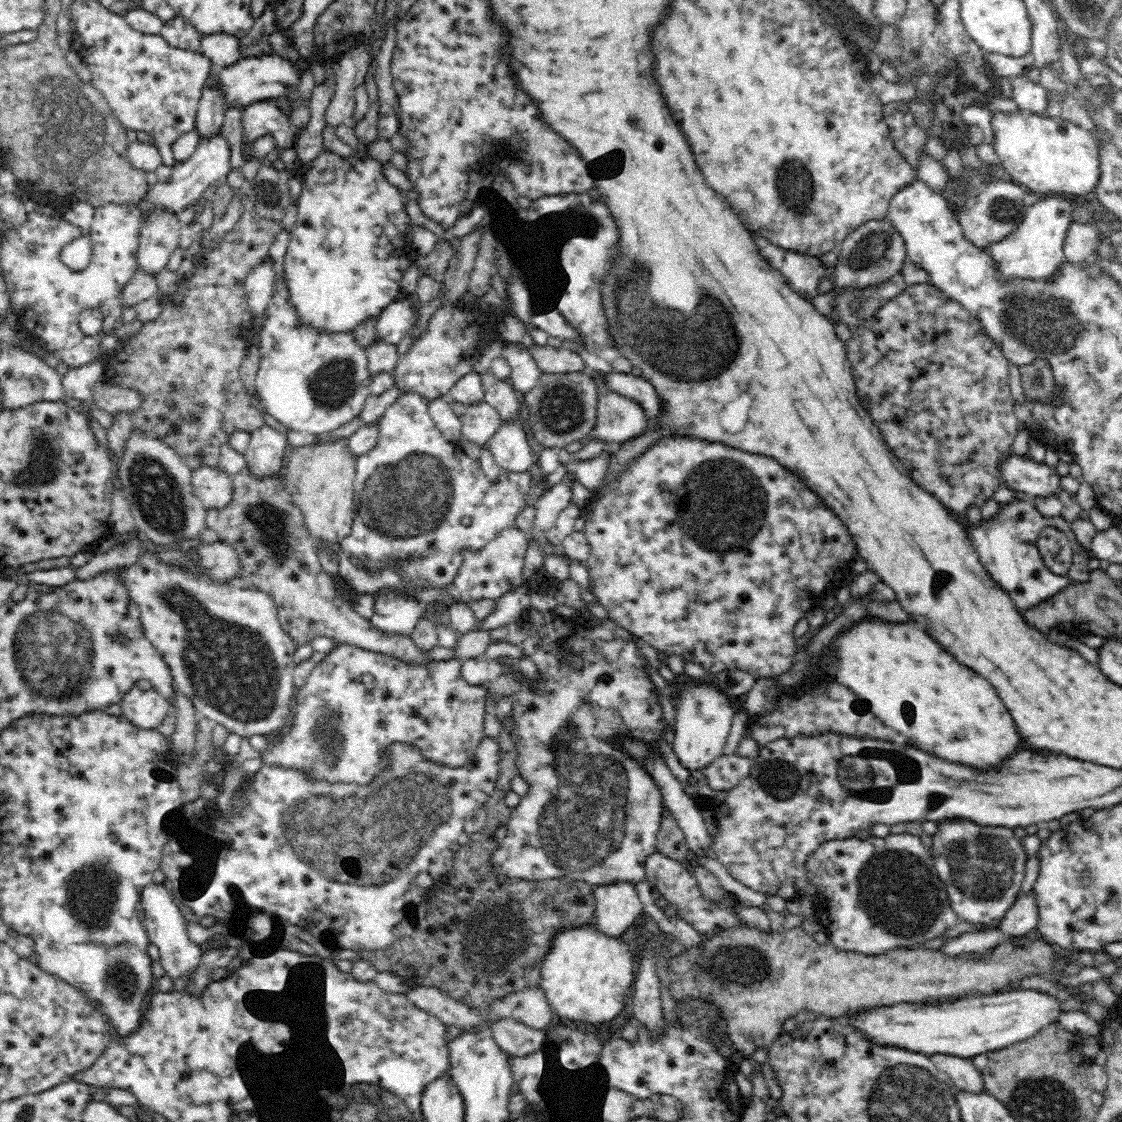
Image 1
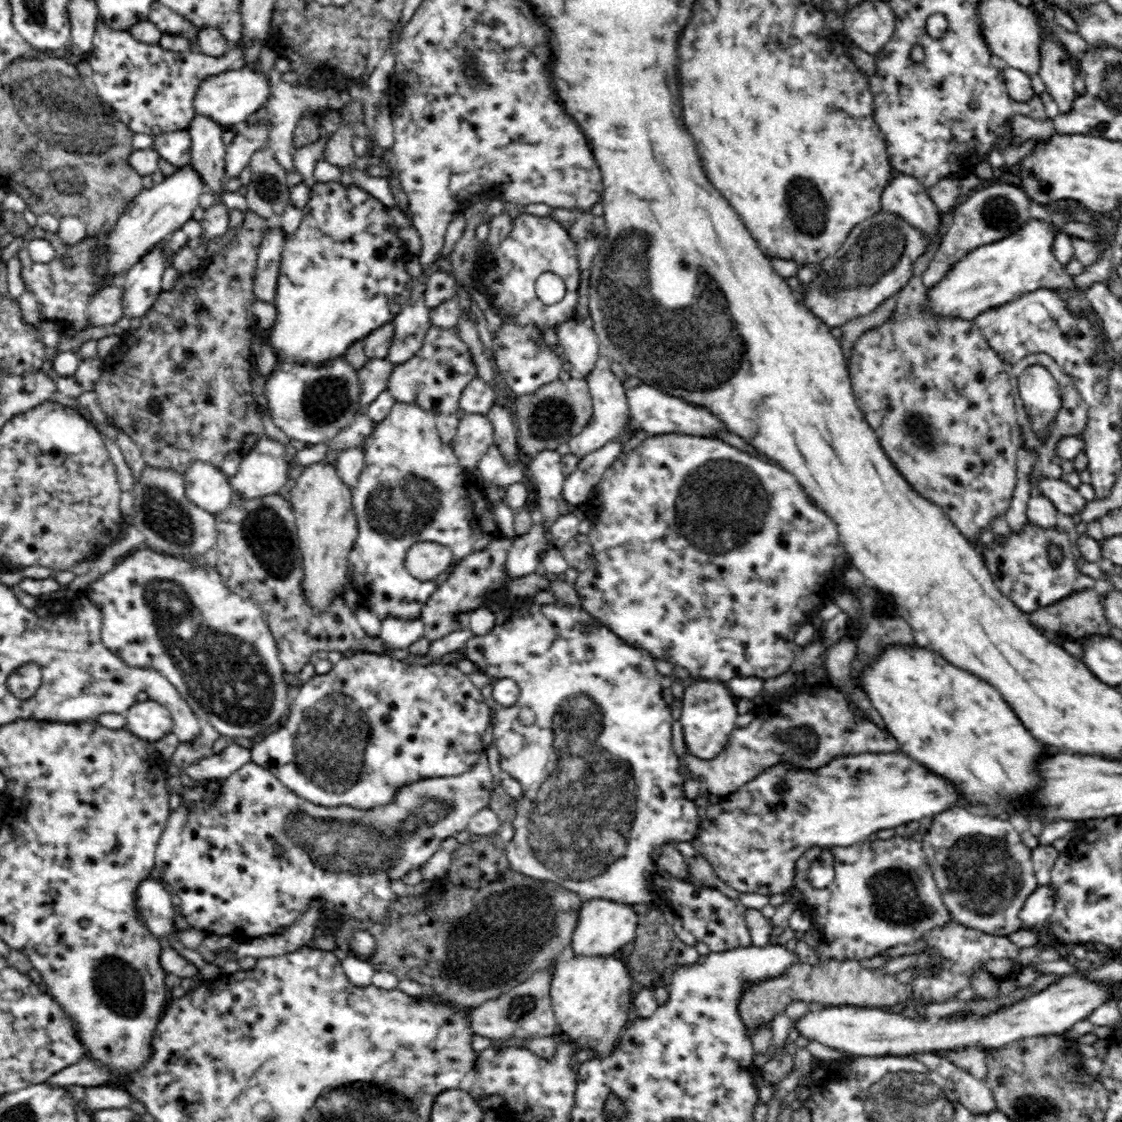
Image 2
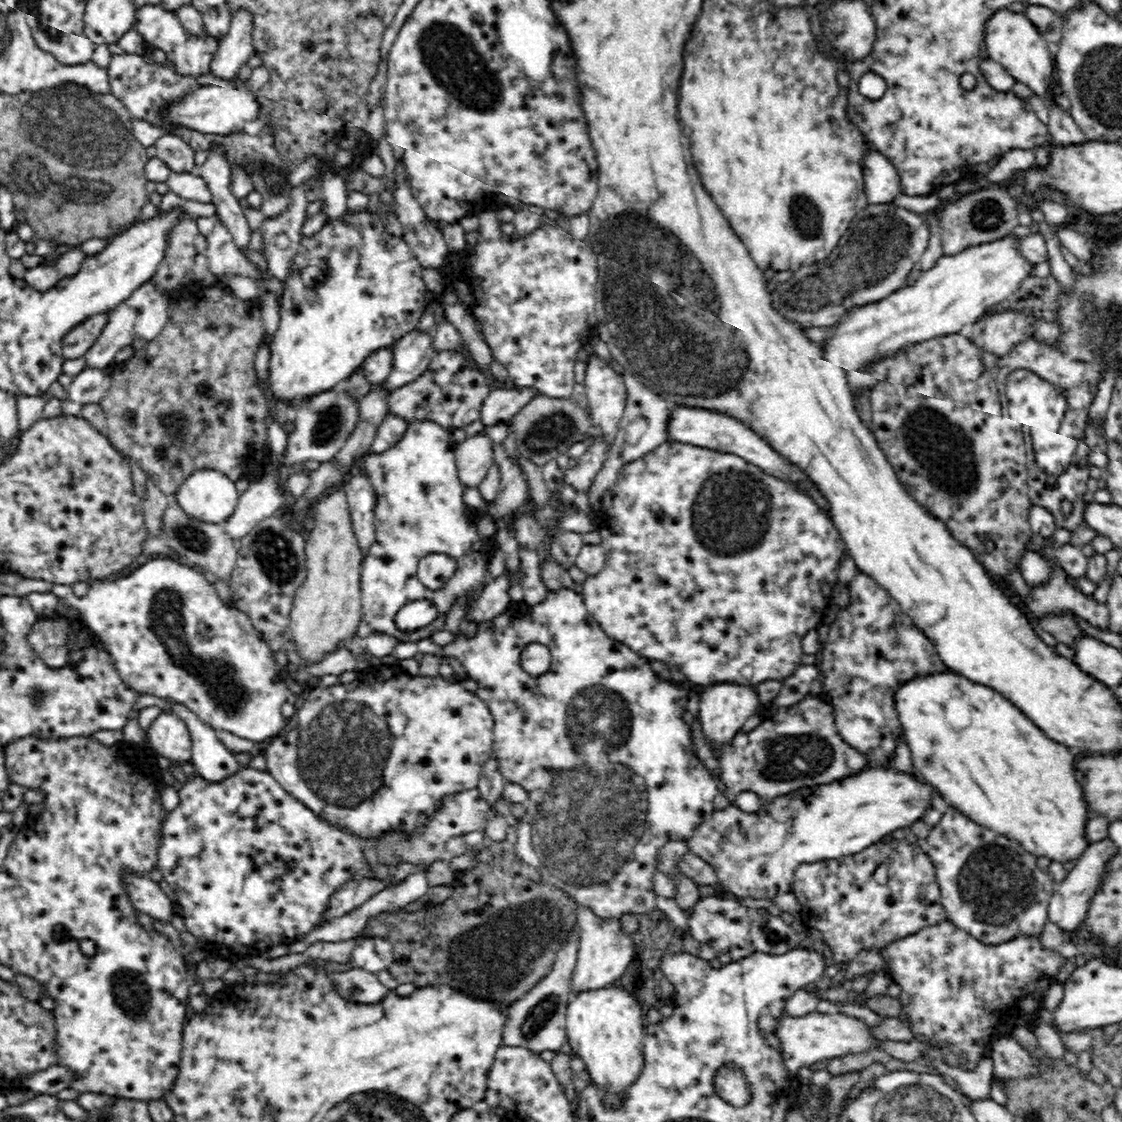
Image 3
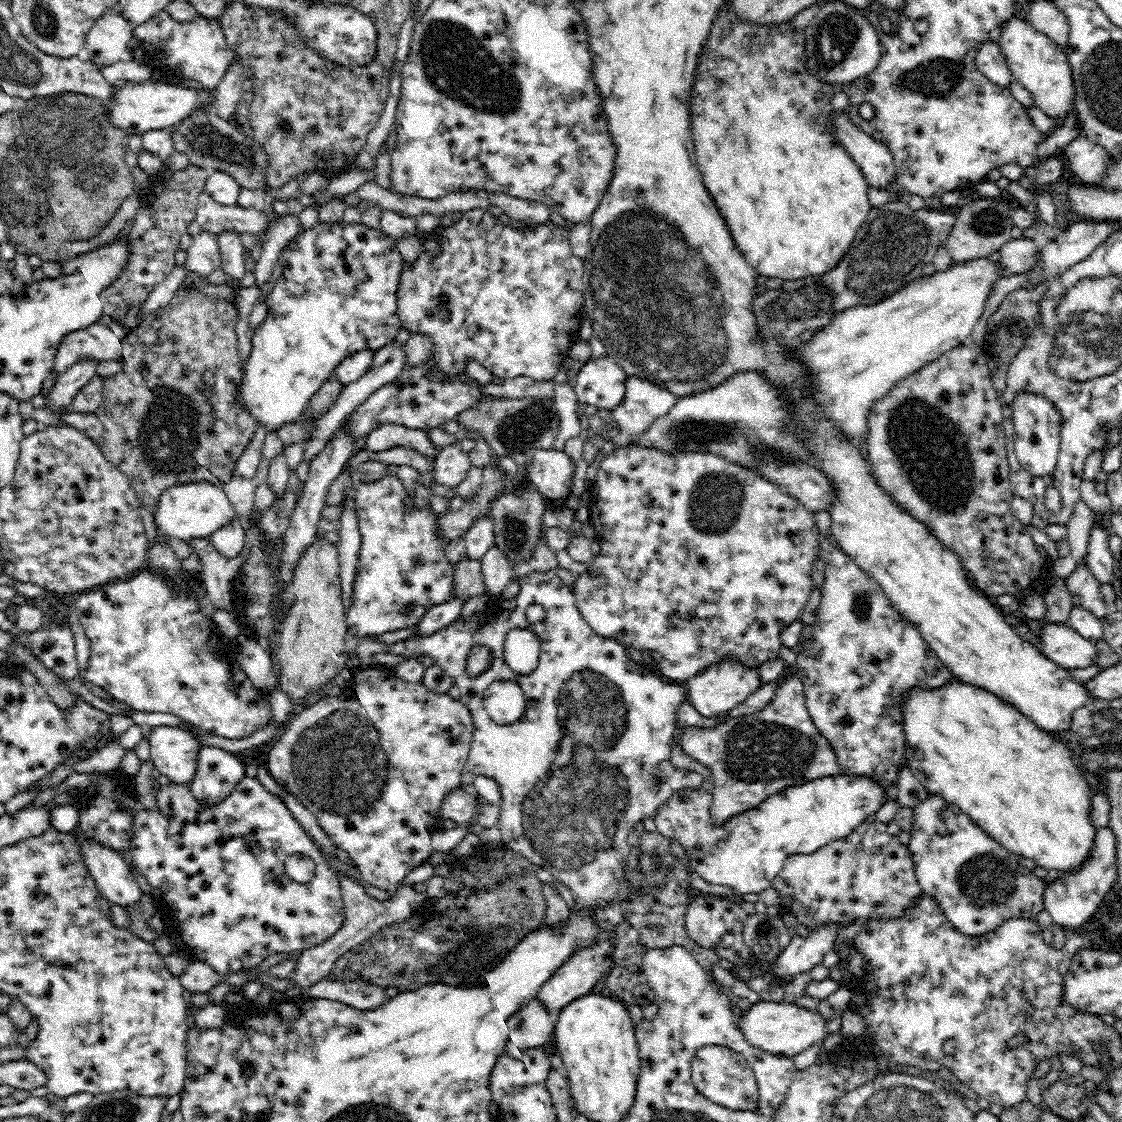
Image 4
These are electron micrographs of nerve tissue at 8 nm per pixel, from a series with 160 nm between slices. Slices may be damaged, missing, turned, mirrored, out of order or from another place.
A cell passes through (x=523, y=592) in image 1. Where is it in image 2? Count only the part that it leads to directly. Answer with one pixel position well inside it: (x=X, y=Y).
(x=440, y=647)

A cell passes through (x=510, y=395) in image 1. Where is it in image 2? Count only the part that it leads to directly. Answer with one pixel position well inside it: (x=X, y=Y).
(x=505, y=427)

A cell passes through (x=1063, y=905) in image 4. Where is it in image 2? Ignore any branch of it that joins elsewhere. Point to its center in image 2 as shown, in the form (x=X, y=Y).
(x=1038, y=909)

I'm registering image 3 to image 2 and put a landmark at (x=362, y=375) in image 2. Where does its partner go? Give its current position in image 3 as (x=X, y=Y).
(x=372, y=379)

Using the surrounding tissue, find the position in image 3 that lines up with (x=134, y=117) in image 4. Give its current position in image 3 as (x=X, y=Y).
(x=148, y=127)

